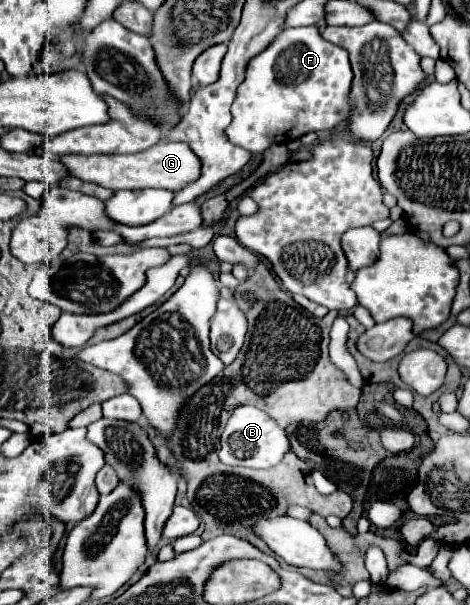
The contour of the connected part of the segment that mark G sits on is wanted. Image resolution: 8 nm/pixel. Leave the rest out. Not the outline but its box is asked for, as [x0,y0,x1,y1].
[62,142,200,192]

